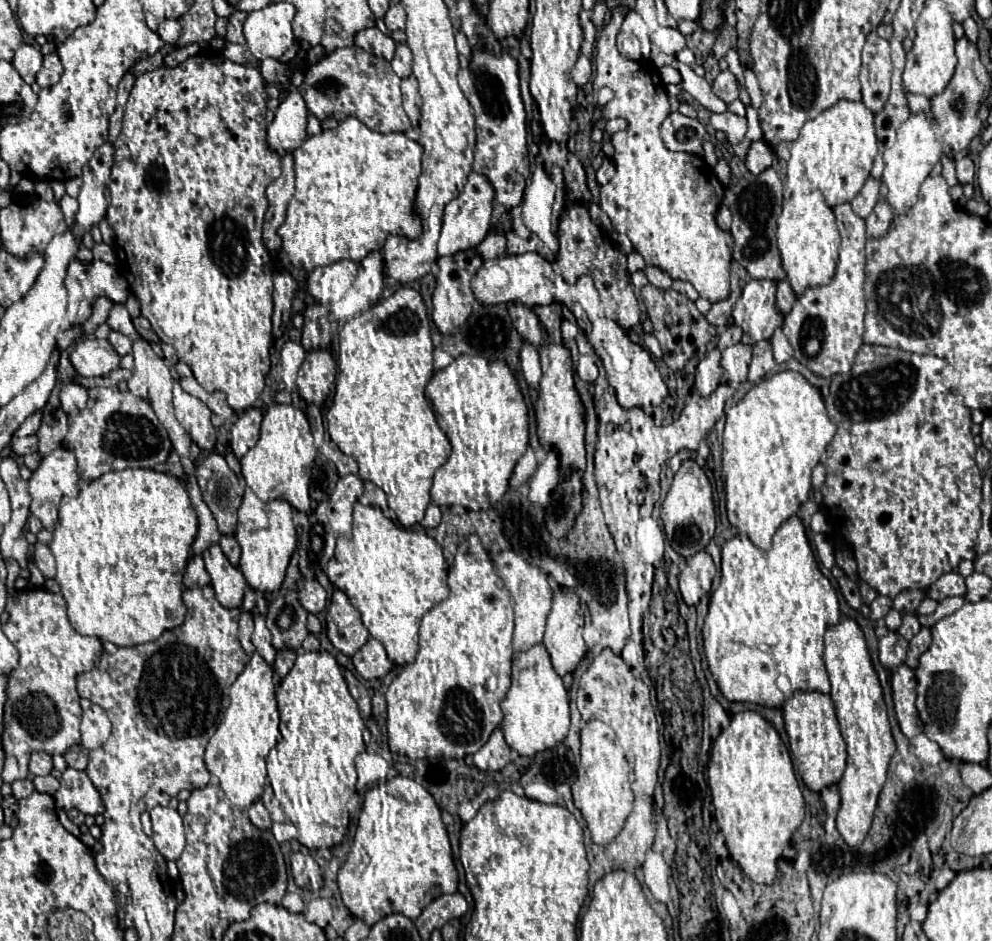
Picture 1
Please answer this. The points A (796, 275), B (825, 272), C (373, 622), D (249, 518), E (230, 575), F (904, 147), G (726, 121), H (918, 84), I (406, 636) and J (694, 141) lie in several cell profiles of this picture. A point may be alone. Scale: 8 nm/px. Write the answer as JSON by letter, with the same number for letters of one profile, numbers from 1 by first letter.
{"A":1,"B":1,"C":2,"D":3,"E":4,"F":5,"G":6,"H":7,"I":2,"J":8}

